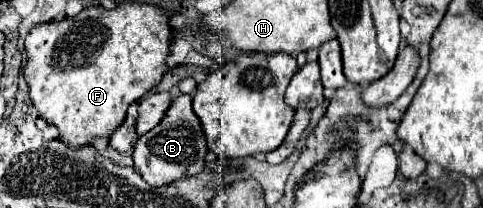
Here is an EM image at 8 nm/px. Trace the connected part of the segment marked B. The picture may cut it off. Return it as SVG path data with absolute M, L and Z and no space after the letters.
M181 94L175 98L159 126L143 134L135 148L133 148L133 162L141 178L151 184L151 186L167 186L175 180L187 178L187 176L197 176L205 168L205 154L207 154L207 144L205 136L201 130L201 122L195 116L191 108L191 96Z

